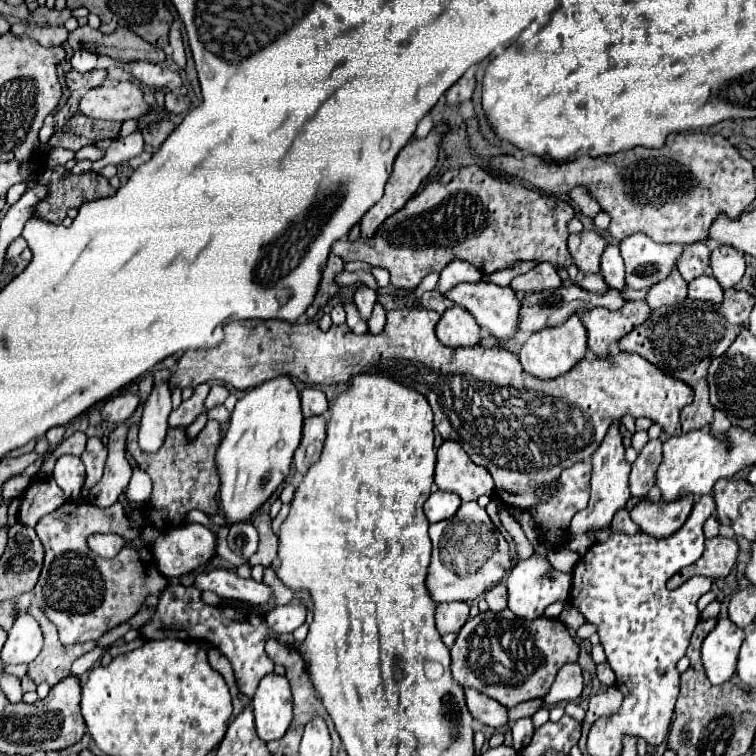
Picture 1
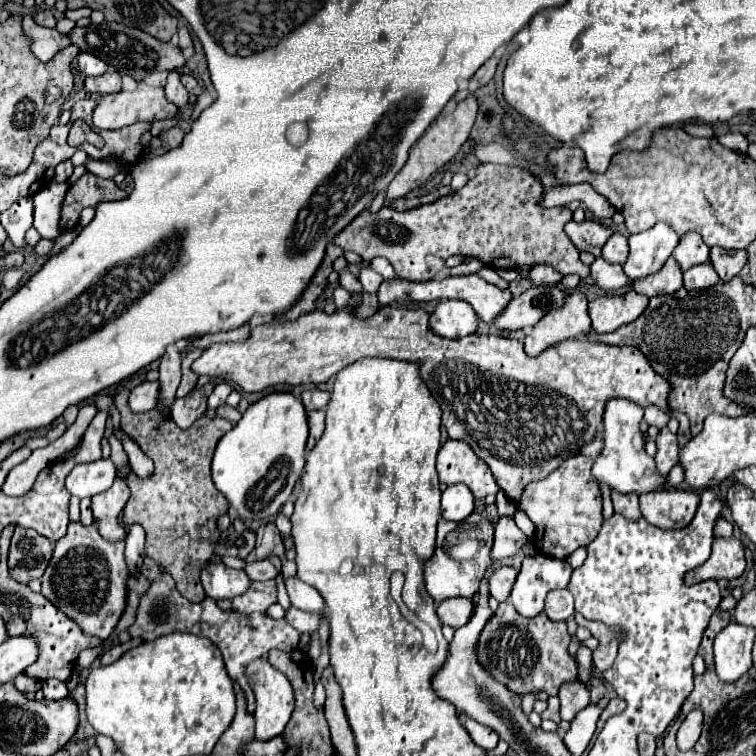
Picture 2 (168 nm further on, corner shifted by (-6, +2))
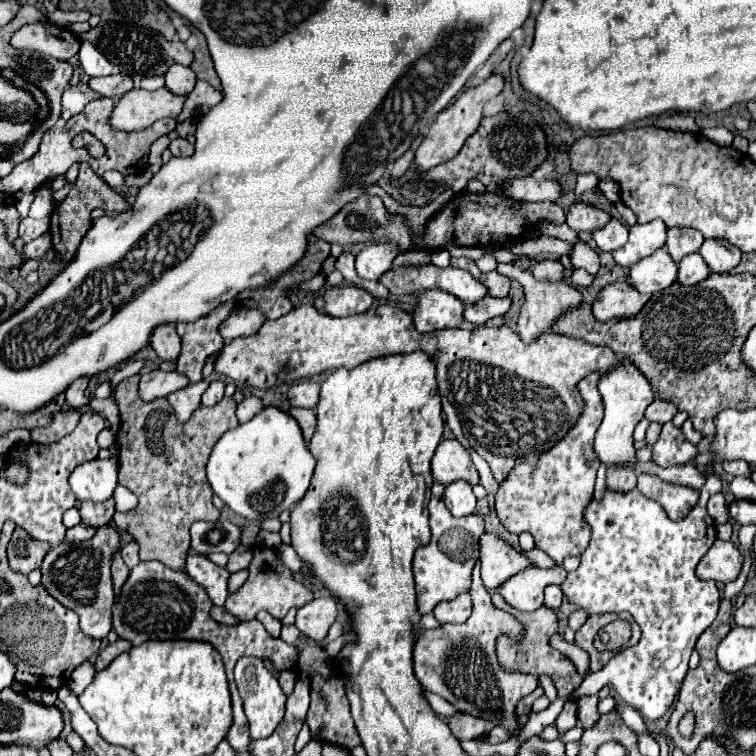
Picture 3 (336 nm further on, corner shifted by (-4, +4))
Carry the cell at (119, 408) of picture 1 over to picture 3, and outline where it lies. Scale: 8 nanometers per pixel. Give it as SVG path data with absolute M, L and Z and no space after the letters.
M152 371L152 373L144 373L140 379L140 397L142 401L152 401L158 397L166 397L168 393L174 393L178 389L184 389L188 385L188 377L172 371L172 373L164 373L164 371Z

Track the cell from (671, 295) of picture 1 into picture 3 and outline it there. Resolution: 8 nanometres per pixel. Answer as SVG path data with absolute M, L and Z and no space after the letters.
M658 249L656 253L640 259L630 267L630 283L640 293L656 293L666 289L676 281L678 265L666 253L666 249Z

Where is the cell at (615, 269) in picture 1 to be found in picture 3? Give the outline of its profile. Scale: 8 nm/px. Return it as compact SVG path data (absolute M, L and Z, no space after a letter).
M612 217L608 221L608 225L592 231L592 239L596 241L598 249L602 249L602 251L614 251L614 249L622 247L624 241L628 239L628 227L620 219Z

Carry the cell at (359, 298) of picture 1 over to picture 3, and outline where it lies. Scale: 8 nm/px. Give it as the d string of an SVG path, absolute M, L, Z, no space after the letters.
M374 243L366 245L358 255L356 255L356 271L360 277L378 281L382 273L386 273L392 267L392 261L400 255L400 247L396 243Z

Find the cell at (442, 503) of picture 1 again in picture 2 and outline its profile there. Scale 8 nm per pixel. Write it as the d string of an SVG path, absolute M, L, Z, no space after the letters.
M450 485L442 493L442 517L462 521L474 511L474 497L466 485Z

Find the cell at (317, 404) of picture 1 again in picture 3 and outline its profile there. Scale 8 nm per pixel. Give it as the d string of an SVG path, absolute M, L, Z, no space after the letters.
M304 379L300 383L294 383L288 389L288 403L292 407L304 407L304 409L314 409L316 401L318 401L318 393L320 393L320 385L312 379Z

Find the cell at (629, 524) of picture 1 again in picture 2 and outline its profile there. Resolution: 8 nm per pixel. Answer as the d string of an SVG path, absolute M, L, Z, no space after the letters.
M612 491L612 503L614 511L620 515L626 515L626 519L640 519L642 513L638 509L638 497L636 495L620 495Z

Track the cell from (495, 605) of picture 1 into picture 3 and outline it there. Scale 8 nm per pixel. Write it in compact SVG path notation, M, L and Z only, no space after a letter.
M496 533L480 535L480 565L482 581L486 589L498 589L508 577L520 573L526 567L532 567L532 561L500 539Z

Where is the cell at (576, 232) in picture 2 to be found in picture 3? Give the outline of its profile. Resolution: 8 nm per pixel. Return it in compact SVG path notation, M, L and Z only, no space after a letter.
M578 201L572 203L568 213L566 213L566 223L574 229L574 231L590 231L590 229L598 229L600 225L606 225L606 221L610 221L610 215L590 203Z

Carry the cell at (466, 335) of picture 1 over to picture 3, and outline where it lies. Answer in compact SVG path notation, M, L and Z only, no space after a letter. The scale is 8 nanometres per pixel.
M430 289L416 297L412 319L414 327L420 333L428 333L438 329L458 327L464 321L462 313L464 313L464 303L452 297L452 293Z

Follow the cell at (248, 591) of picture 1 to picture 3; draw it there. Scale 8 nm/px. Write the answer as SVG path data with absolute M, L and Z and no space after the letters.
M188 553L186 557L186 573L200 585L204 585L208 597L214 601L214 605L222 607L228 593L228 571L226 567L214 565L208 557L198 553Z

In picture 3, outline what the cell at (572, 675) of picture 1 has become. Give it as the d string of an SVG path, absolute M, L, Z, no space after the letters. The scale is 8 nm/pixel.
M568 701L568 705L564 705L562 713L560 713L560 715L558 715L558 719L554 721L554 725L556 725L556 729L558 729L560 737L562 737L568 729L576 727L576 723L578 723L576 709L578 709L578 703L576 703L576 701Z

